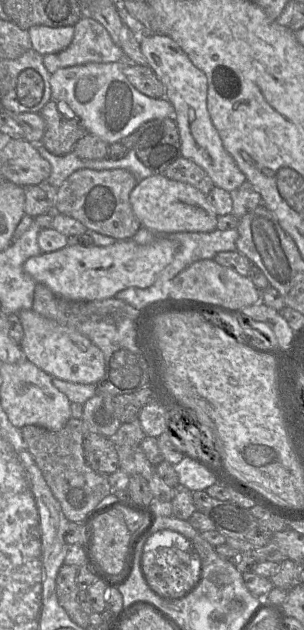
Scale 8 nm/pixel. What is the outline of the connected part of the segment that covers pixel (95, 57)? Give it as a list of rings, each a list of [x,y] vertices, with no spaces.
[[[89,16],[74,25],[75,33],[64,50],[43,55],[43,63],[50,74],[58,69],[88,63],[111,63],[126,59],[120,45],[113,42],[105,27]]]

